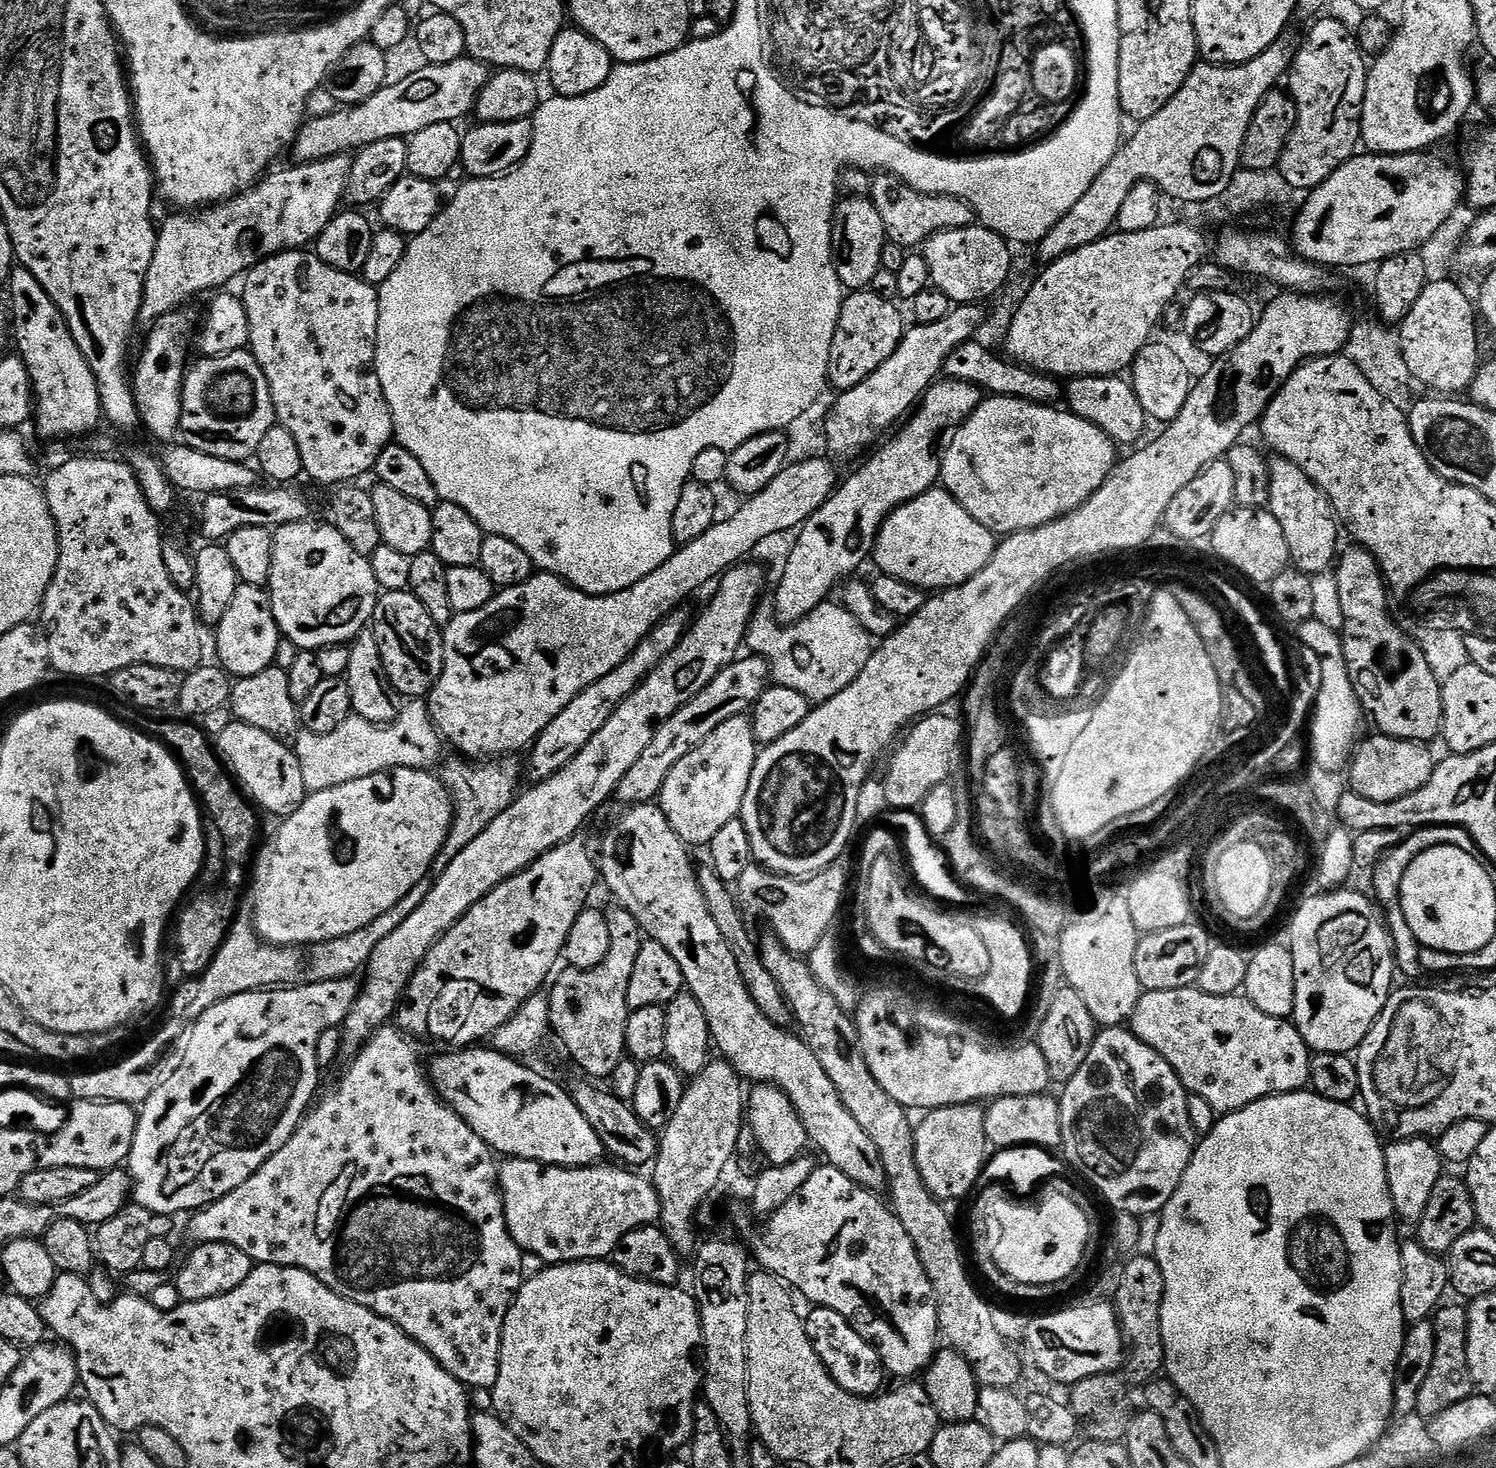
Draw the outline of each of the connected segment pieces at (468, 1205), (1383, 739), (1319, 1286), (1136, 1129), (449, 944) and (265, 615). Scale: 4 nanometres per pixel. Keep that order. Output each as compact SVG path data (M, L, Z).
M385 1026L374 1033L353 1055L356 1057L341 1074L336 1089L305 1115L300 1121L300 1127L296 1129L290 1142L282 1146L282 1150L275 1152L253 1176L246 1178L242 1186L238 1186L220 1200L215 1200L208 1207L191 1213L188 1236L196 1244L222 1242L238 1246L238 1250L242 1250L256 1264L301 1268L314 1274L314 1278L330 1286L330 1290L334 1290L342 1298L358 1302L358 1306L366 1306L366 1310L394 1322L394 1326L402 1329L412 1340L417 1340L447 1372L454 1374L454 1378L458 1378L461 1384L469 1389L490 1390L498 1382L500 1347L506 1314L525 1282L522 1278L524 1253L516 1245L506 1226L504 1200L500 1196L497 1153L493 1152L489 1144L482 1142L478 1134L474 1134L474 1130L450 1105L445 1104L436 1095L436 1089L432 1087L429 1073L426 1071L426 1064L420 1061L420 1052L415 1043L417 1044L417 1041L407 1031L396 1026Z
M1372 734L1369 740L1363 740L1355 745L1346 769L1351 791L1362 794L1362 798L1370 798L1370 802L1390 802L1399 796L1414 794L1414 790L1422 790L1422 786L1430 782L1434 759L1423 743L1395 740L1383 734Z
M1308 1212L1308 1216L1300 1216L1300 1220L1288 1228L1288 1236L1284 1236L1284 1264L1288 1264L1288 1272L1296 1276L1296 1288L1308 1288L1308 1292L1320 1296L1320 1300L1332 1300L1332 1296L1348 1292L1352 1272L1356 1272L1356 1268L1352 1268L1352 1248L1348 1248L1340 1224L1336 1224L1332 1216L1324 1216L1324 1212Z
M1101 1027L1096 1033L1096 1041L1090 1046L1090 1054L1086 1054L1086 1062L1082 1062L1082 1066L1078 1066L1078 1074L1071 1076L1063 1085L1063 1088L1064 1093L1059 1093L1058 1096L1060 1101L1060 1125L1062 1126L1060 1142L1063 1159L1071 1167L1073 1164L1104 1195L1105 1202L1112 1207L1112 1210L1129 1212L1136 1217L1154 1216L1163 1212L1165 1206L1170 1202L1174 1190L1178 1190L1178 1186L1192 1161L1192 1155L1196 1152L1198 1143L1196 1132L1190 1126L1190 1110L1188 1109L1190 1093L1178 1078L1178 1074L1170 1066L1170 1062L1166 1062L1166 1058L1162 1058L1162 1054L1158 1054L1158 1050L1146 1046L1146 1042L1142 1042L1127 1027Z
M574 835L542 854L542 858L535 860L529 868L490 890L486 898L470 906L470 910L466 910L466 914L462 914L462 918L446 930L408 983L406 1003L398 1016L401 1029L407 1030L413 1037L433 1036L448 1044L444 1046L463 1050L487 1041L531 996L545 987L546 981L553 975L552 967L556 960L558 964L561 959L574 918L584 911L592 887L598 884L597 857L593 849L591 852L584 845L582 837Z
M241 582L238 590L234 590L234 598L223 616L222 622L215 625L216 656L221 668L228 671L229 676L239 678L262 674L262 670L275 665L275 655L282 639L278 622L274 618L272 597L264 588Z

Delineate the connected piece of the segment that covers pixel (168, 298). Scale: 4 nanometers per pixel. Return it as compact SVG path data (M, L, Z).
M345 154L313 164L297 163L296 168L281 172L272 170L259 184L230 200L195 214L172 214L176 216L159 225L154 258L150 258L150 270L144 275L139 327L147 330L166 314L183 309L191 296L211 288L223 289L235 276L243 277L248 269L277 252L307 249L341 211L352 162L353 157Z

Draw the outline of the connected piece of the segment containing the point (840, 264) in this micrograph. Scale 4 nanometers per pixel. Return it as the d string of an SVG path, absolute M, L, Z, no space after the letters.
M850 196L841 199L832 216L832 261L841 284L848 290L868 290L878 274L882 250L886 243L882 217L874 210L871 199Z

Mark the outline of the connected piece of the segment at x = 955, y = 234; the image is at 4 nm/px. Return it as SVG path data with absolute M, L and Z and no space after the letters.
M983 226L946 230L934 234L922 245L922 255L929 264L931 287L942 290L953 305L979 305L992 295L1003 293L1014 263L1009 241Z

